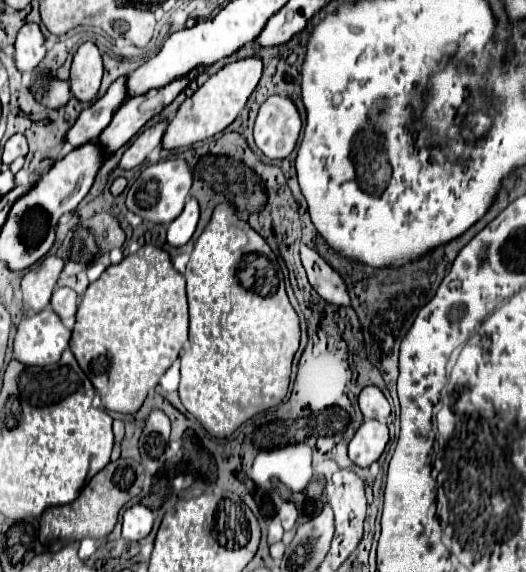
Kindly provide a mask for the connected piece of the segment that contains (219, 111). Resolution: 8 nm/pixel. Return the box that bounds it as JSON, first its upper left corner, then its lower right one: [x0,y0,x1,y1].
[163,57,263,149]

